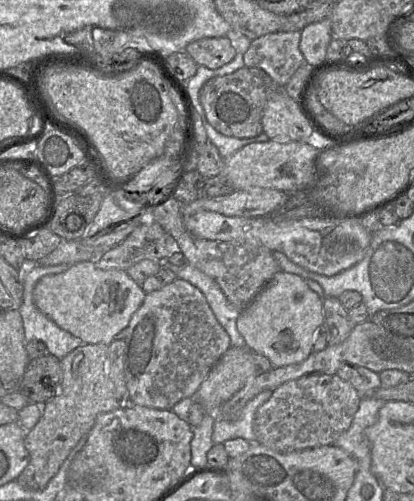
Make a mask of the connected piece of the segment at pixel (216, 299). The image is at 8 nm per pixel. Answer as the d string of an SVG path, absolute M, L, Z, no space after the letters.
M191 264L174 268L177 278L188 281L206 297L216 319L230 337L231 347L246 347L246 342L237 328L240 310L225 296L217 282Z

